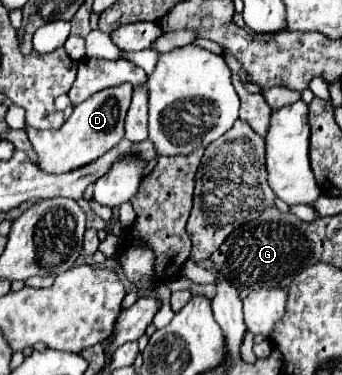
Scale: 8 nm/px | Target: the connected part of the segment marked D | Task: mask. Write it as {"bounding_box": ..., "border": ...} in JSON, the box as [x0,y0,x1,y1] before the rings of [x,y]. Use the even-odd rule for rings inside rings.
{"bounding_box":[24,83,132,173],"border":[[[124,83],[114,89],[104,89],[98,95],[92,95],[92,99],[82,101],[76,105],[72,115],[66,119],[66,123],[60,129],[50,129],[50,131],[38,131],[32,127],[24,127],[28,133],[28,139],[32,143],[32,149],[38,157],[38,167],[44,173],[66,173],[78,167],[84,167],[86,163],[96,161],[102,157],[106,151],[110,151],[114,145],[120,143],[124,137],[124,117],[130,107],[132,99],[132,89]]]}

